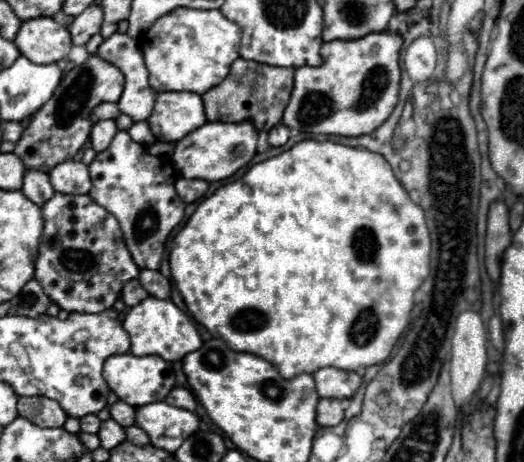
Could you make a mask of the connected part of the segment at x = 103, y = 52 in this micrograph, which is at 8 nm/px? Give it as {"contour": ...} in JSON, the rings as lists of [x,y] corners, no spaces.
{"contour":[[[114,33],[108,39],[104,39],[104,43],[98,49],[98,55],[102,59],[114,63],[116,67],[120,67],[120,71],[126,77],[126,87],[124,87],[124,93],[122,93],[122,97],[118,101],[120,113],[126,113],[128,117],[132,117],[132,121],[146,121],[152,115],[156,93],[154,93],[154,89],[148,83],[148,69],[144,65],[144,57],[142,57],[142,51],[138,49],[138,43],[132,37],[128,37],[128,35]]]}

